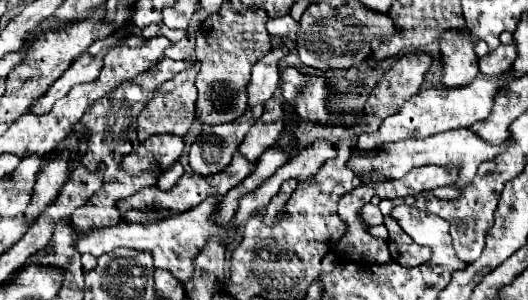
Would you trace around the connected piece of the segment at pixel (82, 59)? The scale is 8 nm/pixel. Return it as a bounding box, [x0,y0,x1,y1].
[32,52,102,114]

